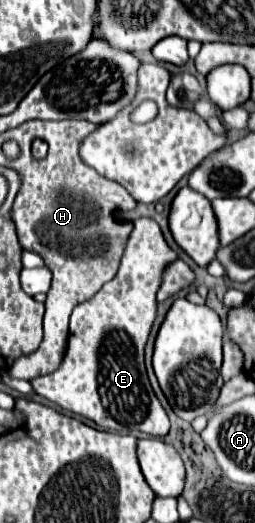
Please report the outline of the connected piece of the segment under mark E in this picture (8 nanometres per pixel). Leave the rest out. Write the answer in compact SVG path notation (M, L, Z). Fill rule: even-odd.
M137 219L119 273L97 295L73 309L63 363L57 371L31 381L35 393L109 431L127 429L155 437L167 435L169 417L147 379L143 351L157 317L155 293L161 287L165 269L175 259L177 253L167 245L161 227L153 219Z

